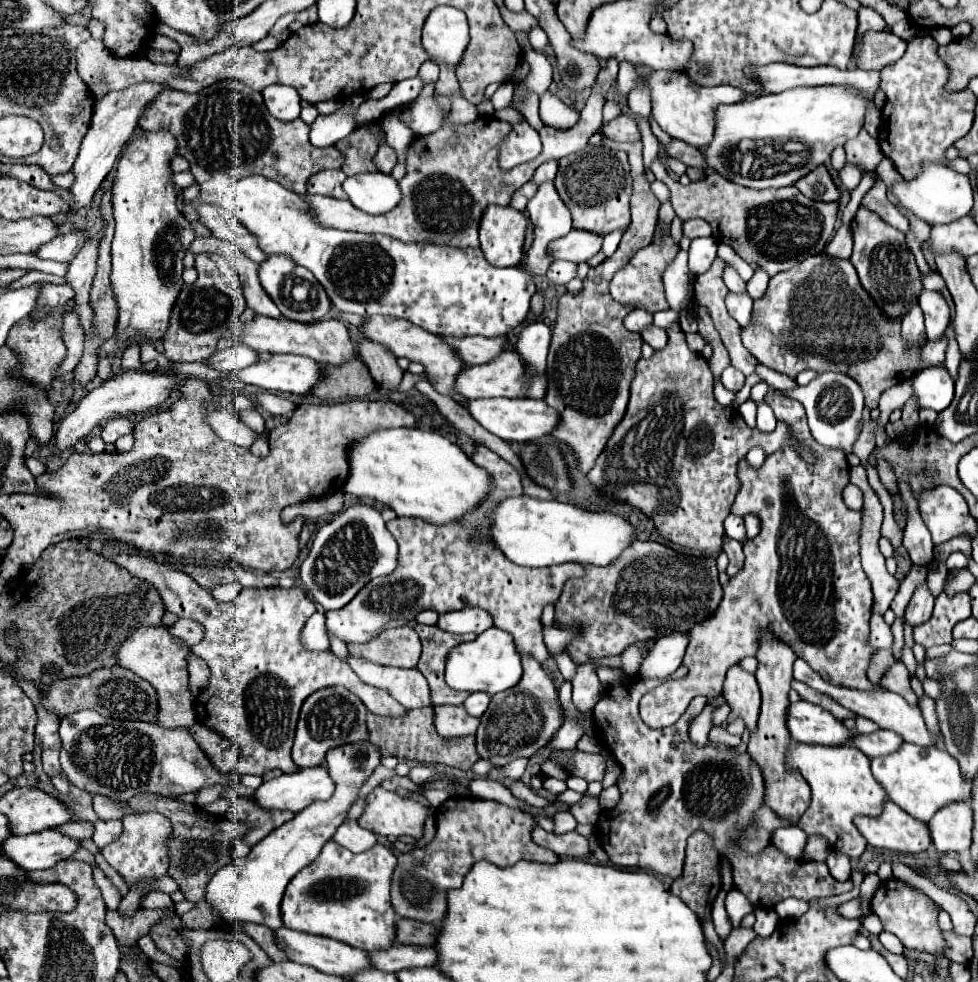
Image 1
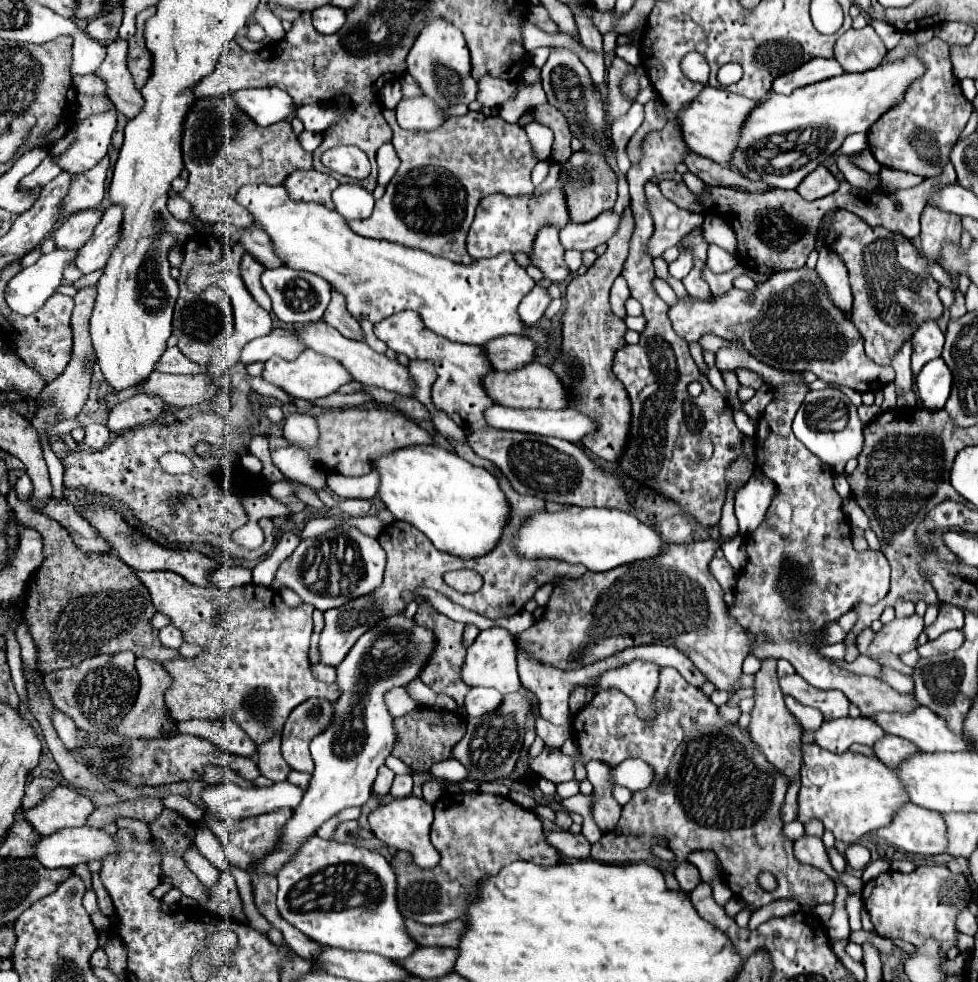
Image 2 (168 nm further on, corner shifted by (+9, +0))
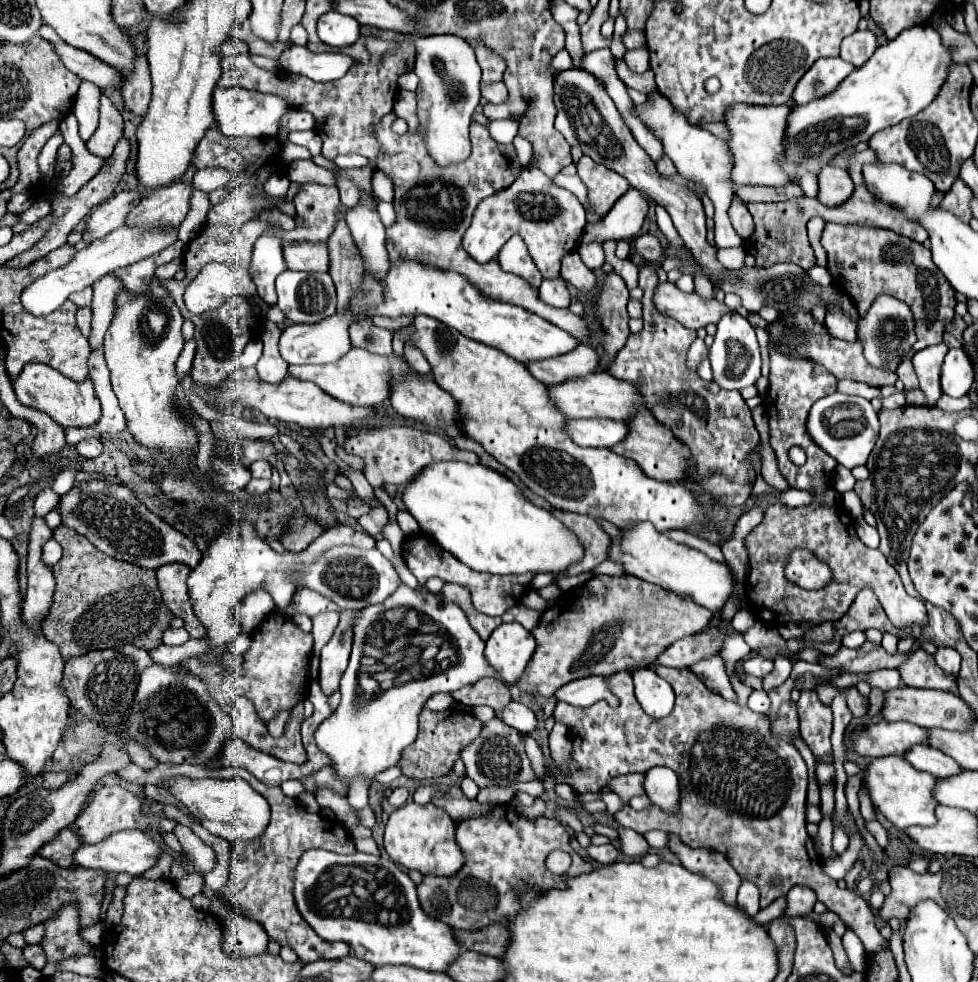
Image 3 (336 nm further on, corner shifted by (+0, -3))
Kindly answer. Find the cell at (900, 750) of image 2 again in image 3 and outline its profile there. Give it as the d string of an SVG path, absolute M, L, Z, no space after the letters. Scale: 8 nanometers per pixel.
M914 745L906 755L906 761L910 761L916 769L920 771L928 771L932 775L936 775L938 779L946 779L952 775L960 775L962 767L952 761L948 755L944 755L942 751L934 749L934 747L924 747L924 745Z

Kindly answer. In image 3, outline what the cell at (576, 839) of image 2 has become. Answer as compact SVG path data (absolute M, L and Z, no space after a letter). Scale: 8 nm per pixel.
M590 845L588 849L588 855L594 859L594 861L598 861L598 863L602 863L602 865L610 865L610 863L614 863L618 857L620 857L620 851L614 847L614 845L600 845L600 847L596 847L596 845Z

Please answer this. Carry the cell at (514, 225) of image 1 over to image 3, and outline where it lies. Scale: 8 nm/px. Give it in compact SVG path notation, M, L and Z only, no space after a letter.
M526 167L516 181L506 187L504 191L500 191L498 195L486 197L474 211L472 217L472 225L468 227L468 231L464 233L464 249L480 263L488 263L492 259L496 259L498 251L502 249L502 245L512 237L512 235L520 235L524 239L524 243L528 245L528 251L534 259L534 263L538 265L542 277L546 279L556 279L560 275L560 261L564 255L572 253L578 249L578 241L580 241L580 231L584 231L586 227L586 213L584 207L580 205L580 201L576 199L576 195L572 195L570 191L566 191L564 187L558 187L554 183L552 177L546 177L540 169L536 167Z

